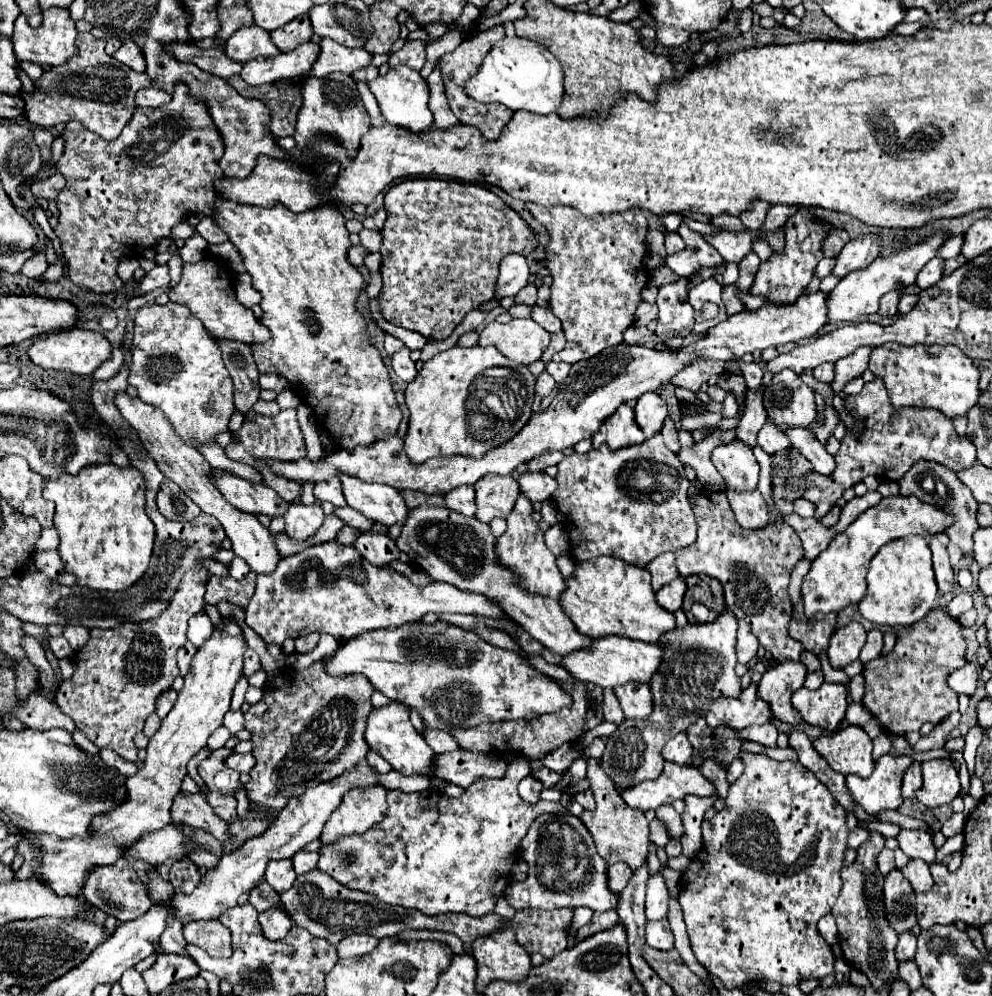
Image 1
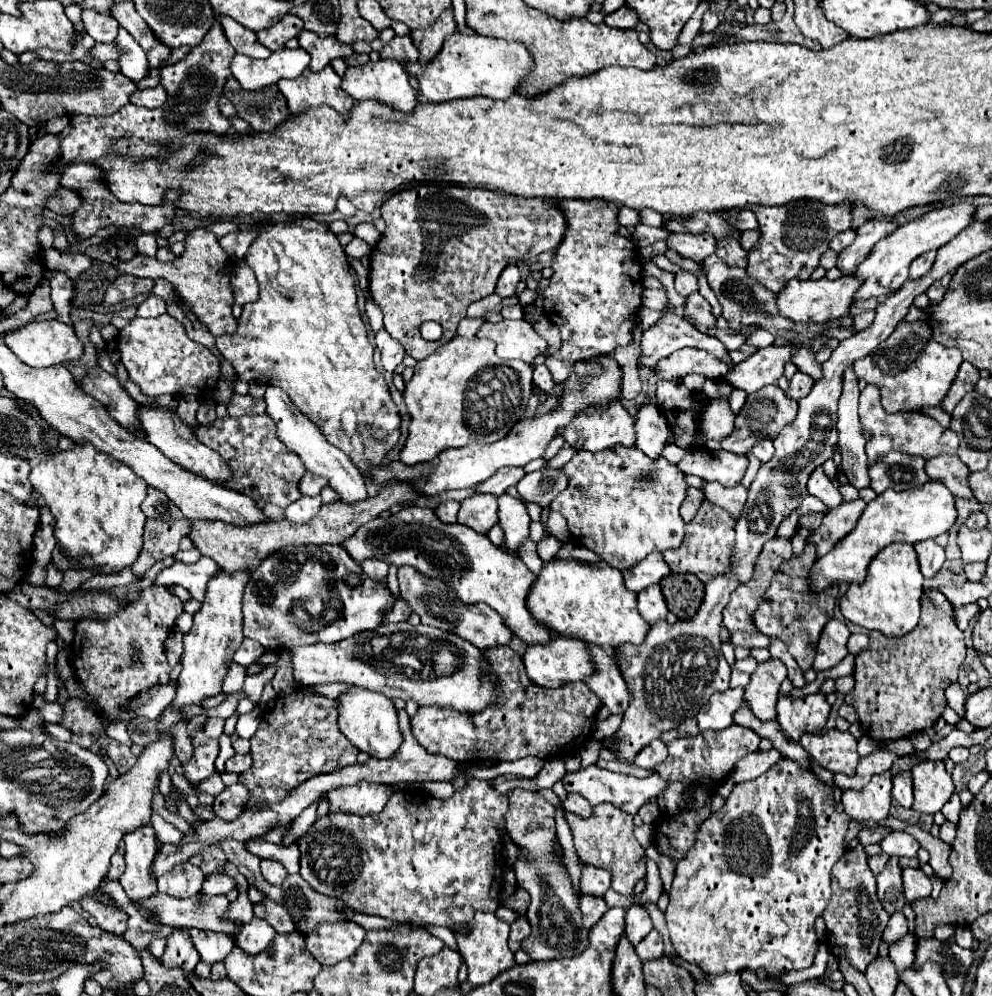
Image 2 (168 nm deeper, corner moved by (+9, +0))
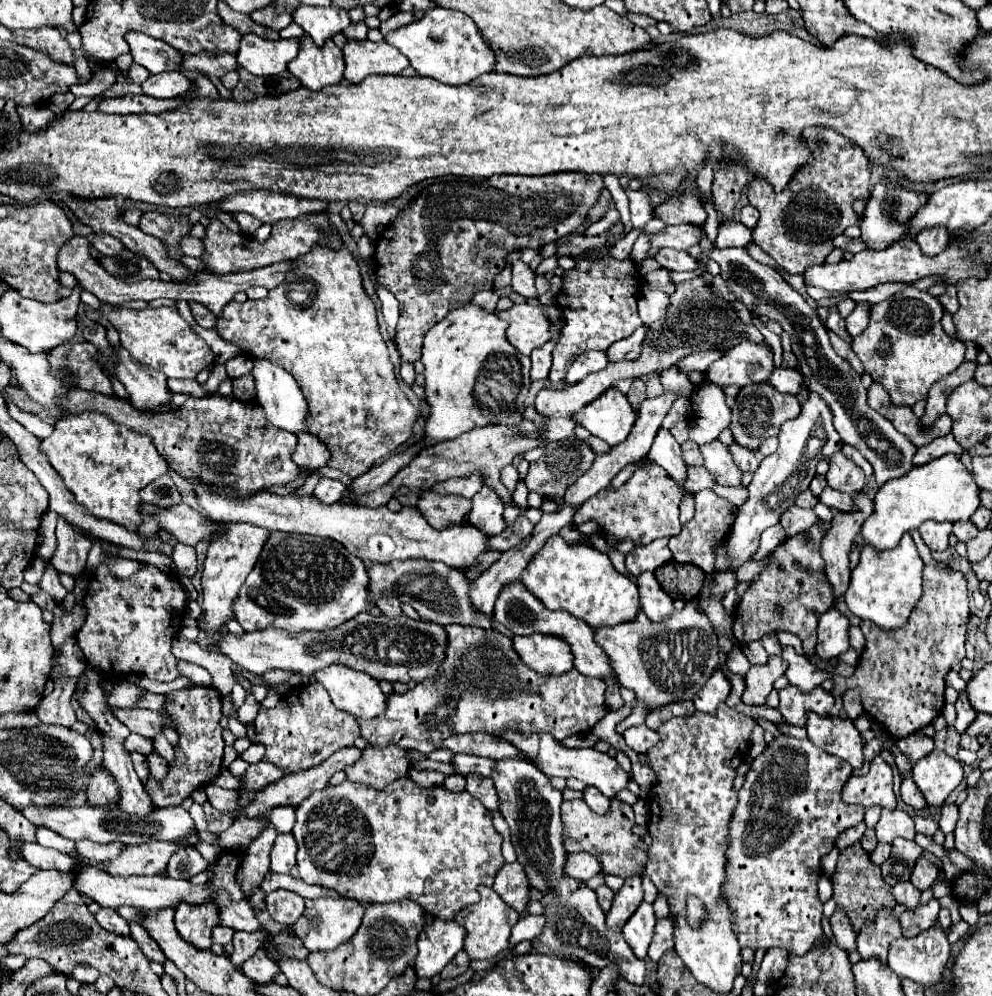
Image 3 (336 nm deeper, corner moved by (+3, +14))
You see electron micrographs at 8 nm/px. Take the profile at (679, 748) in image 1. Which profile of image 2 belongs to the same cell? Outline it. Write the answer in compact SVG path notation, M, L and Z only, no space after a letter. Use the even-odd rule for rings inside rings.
M653 739L653 743L645 745L645 749L639 751L639 755L637 755L637 759L633 763L643 767L643 769L653 769L659 763L663 763L665 759L667 759L667 745L663 741L659 741L659 739Z

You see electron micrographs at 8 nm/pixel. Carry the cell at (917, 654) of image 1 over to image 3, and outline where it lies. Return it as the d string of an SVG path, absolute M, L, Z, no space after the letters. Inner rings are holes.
M925 565L923 569L923 597L913 609L905 629L883 631L871 621L861 621L861 631L865 635L865 649L861 653L855 673L847 677L847 687L861 689L861 701L865 713L869 713L883 729L887 729L895 739L903 739L909 733L915 733L929 725L945 705L945 677L951 671L953 663L965 657L965 633L969 623L969 597L967 597L967 579L959 573L945 573L937 567Z

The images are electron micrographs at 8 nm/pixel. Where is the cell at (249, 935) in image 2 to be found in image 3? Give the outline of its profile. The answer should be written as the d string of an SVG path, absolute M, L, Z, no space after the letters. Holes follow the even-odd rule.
M259 929L255 933L247 933L247 931L237 931L233 937L233 955L229 957L233 961L233 965L239 969L243 961L247 961L261 945L263 941L269 937L269 933L265 929Z

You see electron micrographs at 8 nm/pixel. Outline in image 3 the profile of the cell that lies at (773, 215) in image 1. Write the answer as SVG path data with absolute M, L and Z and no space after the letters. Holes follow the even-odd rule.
M723 223L719 227L719 235L715 241L715 247L745 247L751 241L751 229L743 223Z

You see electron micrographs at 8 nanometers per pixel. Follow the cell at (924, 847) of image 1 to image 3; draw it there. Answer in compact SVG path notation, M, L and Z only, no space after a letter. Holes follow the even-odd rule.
M883 809L875 831L877 831L877 839L881 843L891 843L895 837L915 839L915 835L917 835L913 819L905 811L899 811L899 809L895 809L895 811Z

